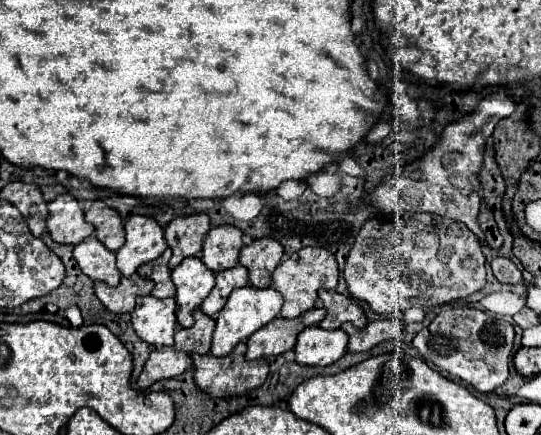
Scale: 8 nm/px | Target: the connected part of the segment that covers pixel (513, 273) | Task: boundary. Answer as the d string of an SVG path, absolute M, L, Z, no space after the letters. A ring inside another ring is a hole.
M502 259L502 263L492 263L492 273L500 283L522 285L522 271L514 263L510 263L508 259Z

